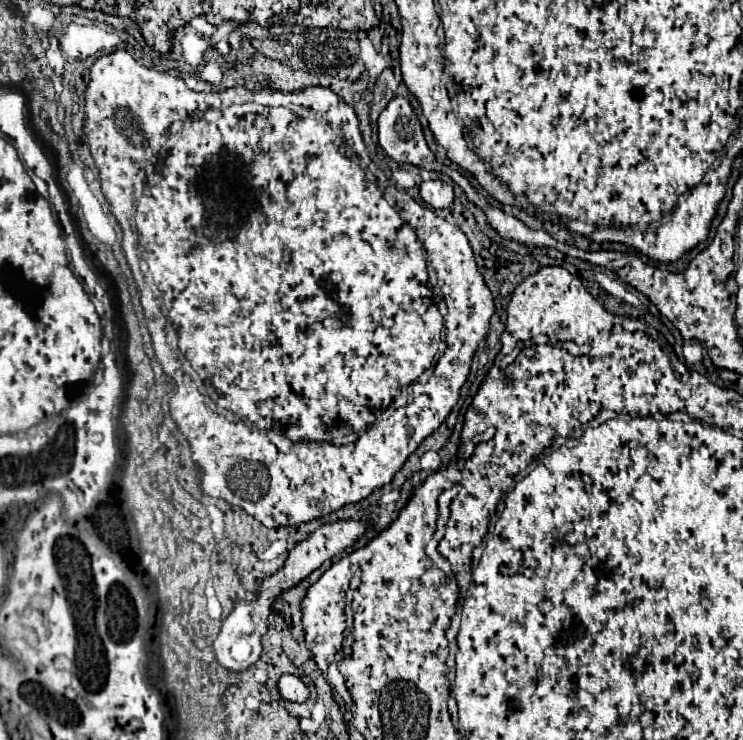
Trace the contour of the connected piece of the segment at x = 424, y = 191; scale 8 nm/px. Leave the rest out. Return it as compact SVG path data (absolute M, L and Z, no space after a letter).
M424 181L420 185L420 197L434 209L446 209L454 203L454 189L444 181Z

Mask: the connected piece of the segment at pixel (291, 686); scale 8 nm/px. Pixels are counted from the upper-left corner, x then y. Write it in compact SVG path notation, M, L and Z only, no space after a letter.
M282 675L280 681L278 681L278 691L280 691L282 699L296 701L296 703L302 703L302 701L306 701L310 697L308 687L296 675Z

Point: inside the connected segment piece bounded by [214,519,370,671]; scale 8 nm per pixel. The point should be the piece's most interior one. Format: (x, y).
(237, 646)

